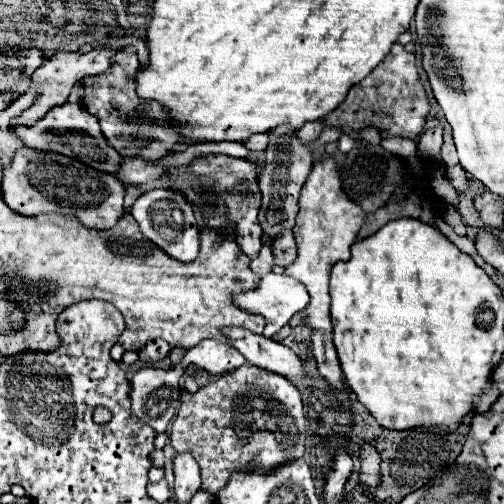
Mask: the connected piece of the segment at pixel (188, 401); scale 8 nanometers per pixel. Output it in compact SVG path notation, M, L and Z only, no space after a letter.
M245 362L243 366L223 374L215 382L209 382L207 386L199 388L195 394L189 394L185 390L181 392L181 408L171 428L171 444L175 452L193 452L201 468L205 490L209 490L215 496L215 492L219 492L219 488L225 486L225 480L229 480L231 472L237 468L261 466L269 470L281 462L303 458L307 426L303 414L305 410L301 394L285 376Z

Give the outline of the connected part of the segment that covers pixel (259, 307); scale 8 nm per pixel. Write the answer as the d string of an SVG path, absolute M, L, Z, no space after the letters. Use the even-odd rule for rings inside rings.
M269 272L267 276L263 276L257 284L255 290L249 290L249 292L241 292L241 294L233 294L231 302L241 308L241 310L249 310L249 312L255 312L259 316L265 318L265 330L263 330L263 336L271 338L275 332L279 332L295 312L301 312L307 304L309 304L309 294L305 290L305 286L285 274L273 274Z

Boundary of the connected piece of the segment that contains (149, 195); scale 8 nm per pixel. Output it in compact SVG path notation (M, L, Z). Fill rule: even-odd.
M155 188L137 198L131 208L133 218L137 220L143 236L161 248L167 256L179 262L193 262L199 254L199 228L191 204L179 194L169 192L167 188Z

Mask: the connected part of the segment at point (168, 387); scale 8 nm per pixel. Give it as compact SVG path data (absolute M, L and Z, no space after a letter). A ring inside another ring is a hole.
M181 366L171 370L141 368L135 372L131 380L131 404L135 416L157 432L165 432L177 412L181 376Z

